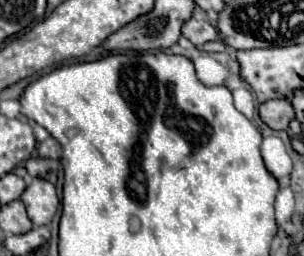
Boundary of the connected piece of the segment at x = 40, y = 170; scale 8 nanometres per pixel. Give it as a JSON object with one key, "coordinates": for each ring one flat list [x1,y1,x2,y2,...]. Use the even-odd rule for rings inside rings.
{"coordinates":[[35,157,35,159,25,161,25,169,31,177,41,177,41,179,47,179,51,183,57,181,57,167,59,167,59,161,55,161,55,159]]}

